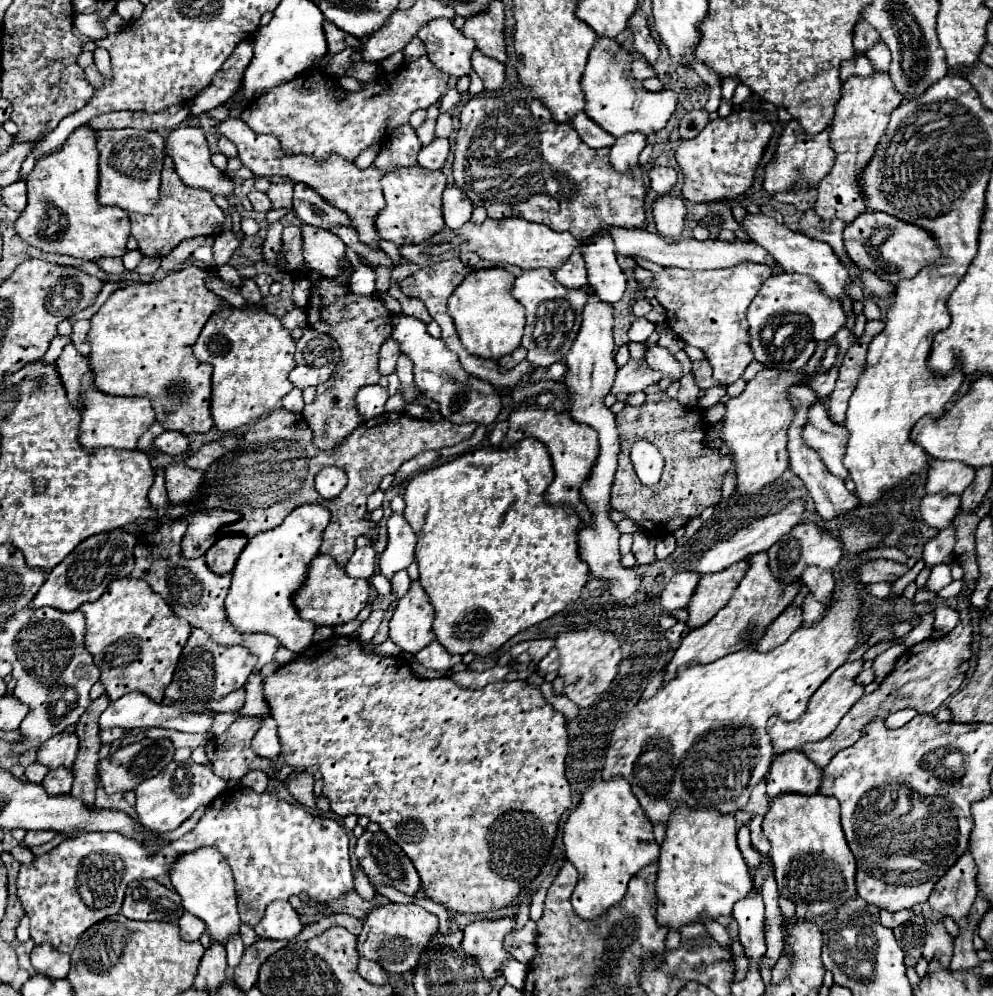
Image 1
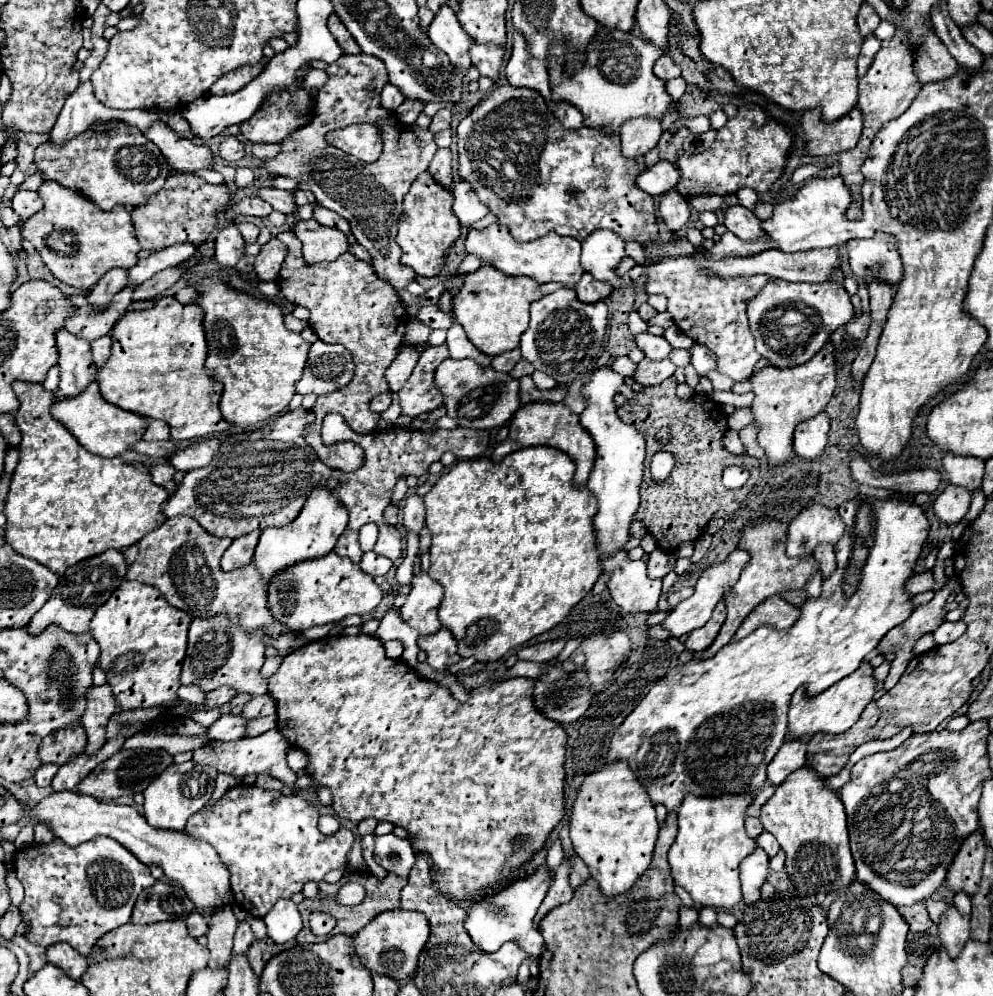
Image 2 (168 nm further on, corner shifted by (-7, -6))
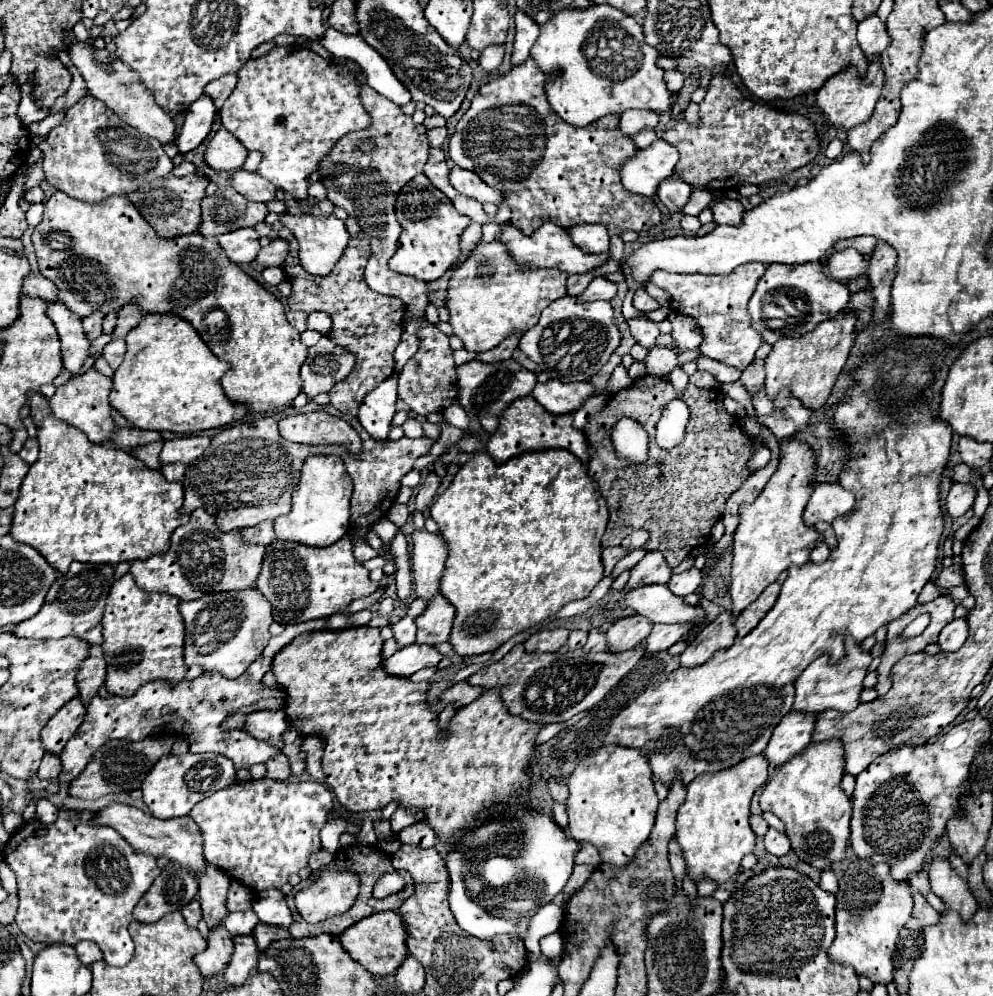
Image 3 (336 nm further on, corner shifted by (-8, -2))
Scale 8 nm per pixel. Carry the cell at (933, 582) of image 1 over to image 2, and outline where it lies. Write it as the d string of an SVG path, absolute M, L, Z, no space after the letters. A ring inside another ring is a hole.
M953 577L941 591L937 591L935 597L927 605L919 605L907 621L903 621L901 625L893 627L879 641L879 645L877 645L879 651L889 649L889 647L897 649L897 655L895 655L895 659L891 663L891 671L889 671L889 675L885 679L885 687L883 687L885 691L889 691L899 681L899 677L905 671L905 667L915 657L913 647L915 647L917 639L927 635L927 633L933 633L935 627L939 627L939 623L945 621L945 615L947 615L945 603L947 603L947 597L953 591L961 593L961 583L959 583L957 577Z

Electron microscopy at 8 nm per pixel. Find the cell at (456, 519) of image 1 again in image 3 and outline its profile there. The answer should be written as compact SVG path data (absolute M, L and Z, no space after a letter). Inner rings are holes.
M566 449L530 451L530 453L522 453L522 455L512 457L510 461L506 461L502 465L496 465L488 453L475 453L474 457L468 463L464 463L460 467L460 471L454 475L450 487L430 505L430 517L438 523L440 535L444 537L444 543L448 545L448 561L446 561L446 569L442 575L440 593L442 593L442 597L448 599L448 603L452 603L456 607L456 619L454 619L454 627L450 633L450 643L458 655L470 657L470 655L482 655L488 651L494 653L510 637L514 637L514 635L546 621L548 617L556 615L566 603L586 597L594 589L594 585L604 577L604 567L602 567L602 557L600 557L600 553L602 553L600 537L604 534L606 523L608 523L608 507L606 507L606 501L602 497L598 498L596 481L590 479L586 467L580 463L580 459L576 459Z

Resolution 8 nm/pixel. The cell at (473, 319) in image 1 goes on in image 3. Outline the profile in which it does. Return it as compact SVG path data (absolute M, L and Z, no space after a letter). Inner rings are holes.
M478 243L470 257L456 267L450 279L446 297L450 325L468 351L490 351L512 333L524 335L530 327L534 327L540 311L548 307L548 303L566 295L566 277L568 275L556 269L524 271L524 267L516 267L504 243Z

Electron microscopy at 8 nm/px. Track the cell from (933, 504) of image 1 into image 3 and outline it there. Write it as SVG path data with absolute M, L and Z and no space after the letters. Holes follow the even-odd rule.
M954 483L946 497L946 511L950 517L964 515L976 499L976 487L972 483Z

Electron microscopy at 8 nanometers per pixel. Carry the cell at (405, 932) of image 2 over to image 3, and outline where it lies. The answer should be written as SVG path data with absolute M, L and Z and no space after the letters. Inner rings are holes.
M384 911L364 917L362 921L354 923L348 931L344 931L338 939L342 947L350 953L350 957L358 961L364 969L368 969L372 975L380 975L380 977L394 975L408 957L408 947L406 947L408 929L404 919L400 919L398 911Z

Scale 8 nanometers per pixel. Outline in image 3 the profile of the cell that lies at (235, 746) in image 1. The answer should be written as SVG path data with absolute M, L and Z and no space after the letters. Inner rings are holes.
M258 657L248 669L246 675L240 679L226 681L220 673L202 673L196 681L180 681L176 685L168 685L164 681L152 681L146 683L136 695L124 699L124 697L112 697L108 701L96 697L88 705L88 715L84 719L84 725L80 725L78 735L74 735L60 759L62 759L62 771L58 775L60 783L70 783L74 781L88 765L92 755L104 745L104 739L126 739L126 741L140 741L148 735L152 735L152 729L160 729L166 733L170 727L174 731L180 731L182 735L188 737L190 741L190 751L192 753L222 753L228 757L236 769L250 769L256 763L266 763L274 757L278 757L282 751L268 741L258 741L246 735L240 729L218 733L216 737L216 723L222 723L232 711L238 707L250 705L262 697L276 697L278 689L276 687L264 687L262 677L266 671L270 671L272 659L268 657ZM252 671L252 673L250 673ZM160 719L164 723L160 723Z

